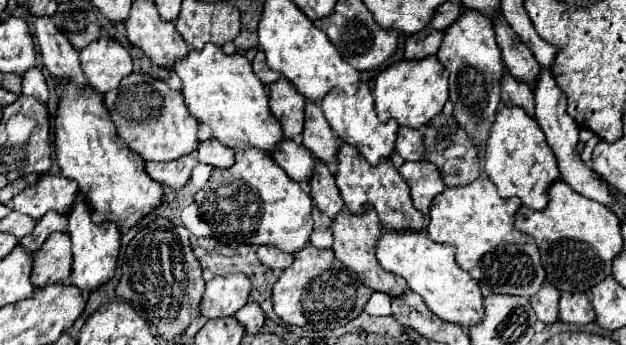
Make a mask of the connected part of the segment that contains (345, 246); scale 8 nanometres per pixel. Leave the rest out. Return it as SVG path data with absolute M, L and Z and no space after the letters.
M366 209L362 215L350 215L350 213L342 213L338 215L338 219L334 219L332 223L332 233L334 233L334 253L338 255L338 259L350 267L358 279L370 287L372 291L382 291L390 297L402 297L406 287L406 281L398 275L390 275L388 271L382 271L382 267L378 267L378 259L376 259L376 243L382 235L380 231L380 219L374 211Z

